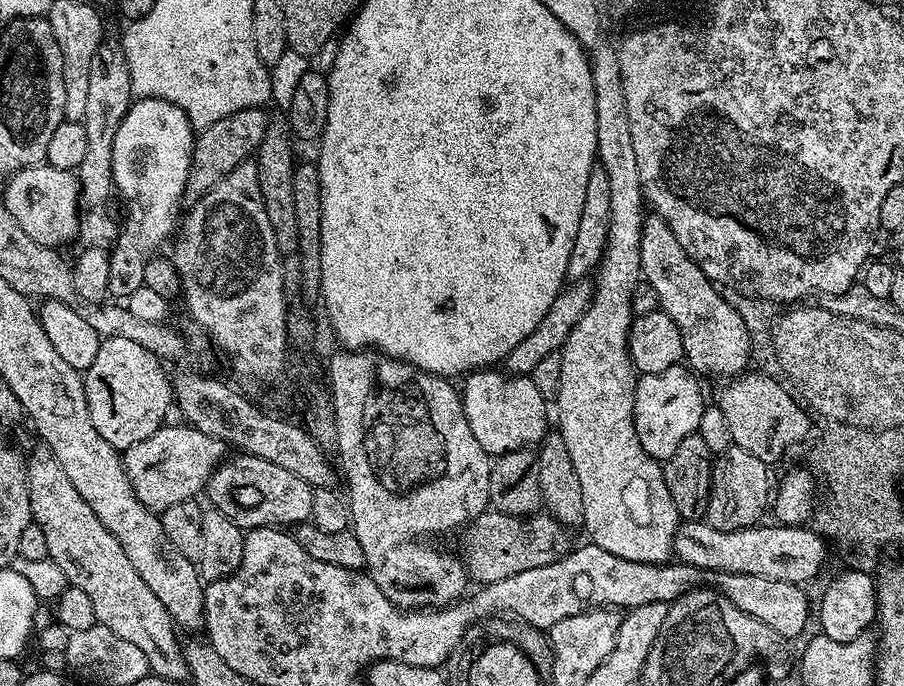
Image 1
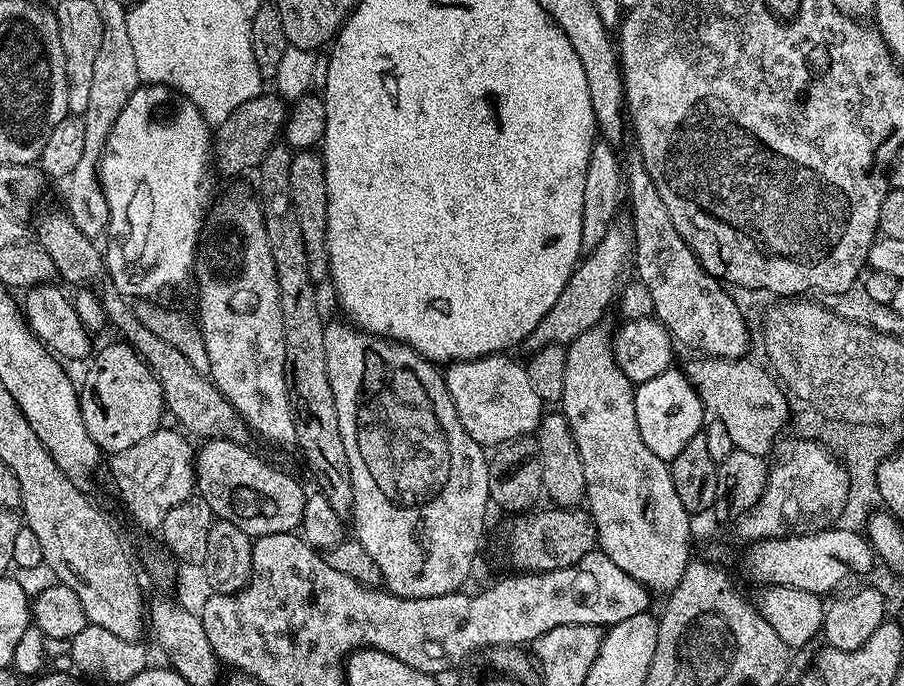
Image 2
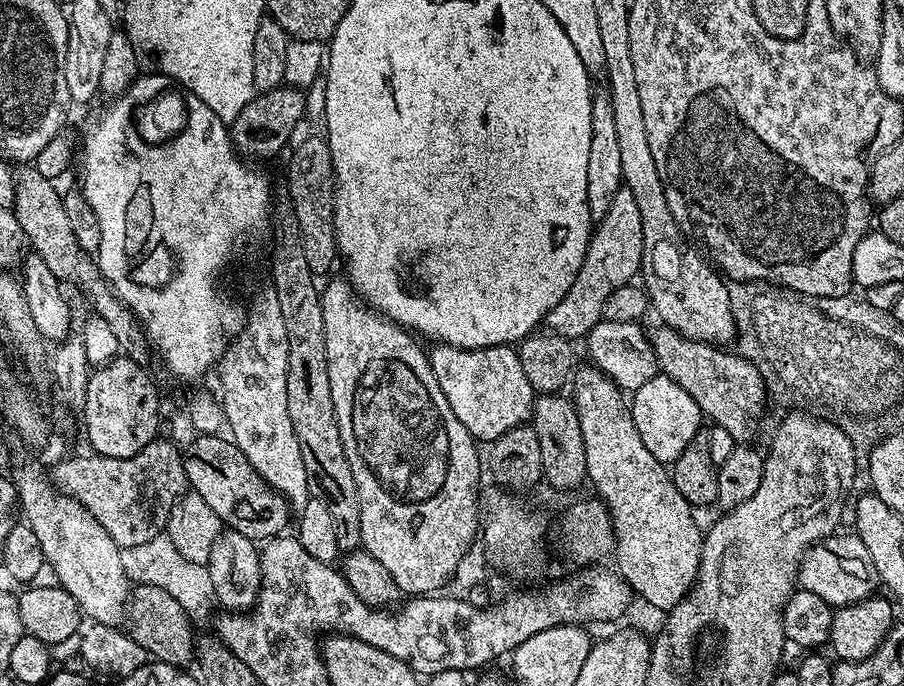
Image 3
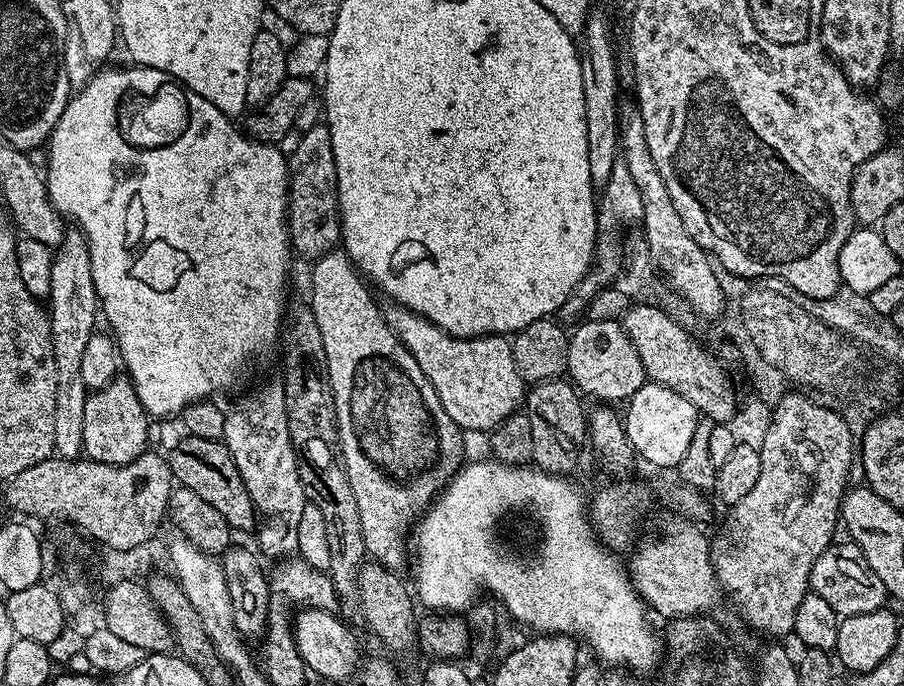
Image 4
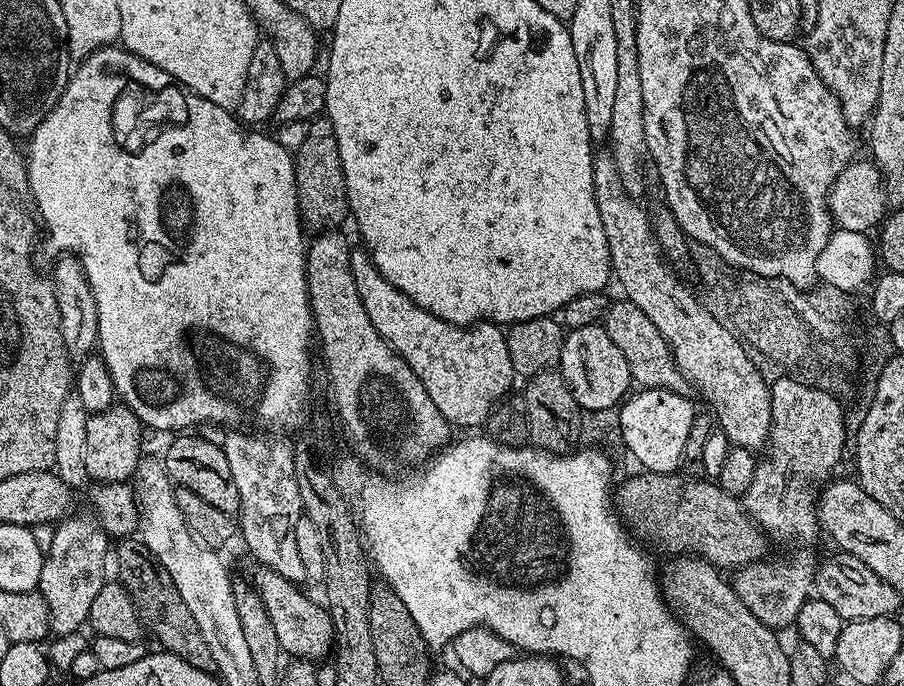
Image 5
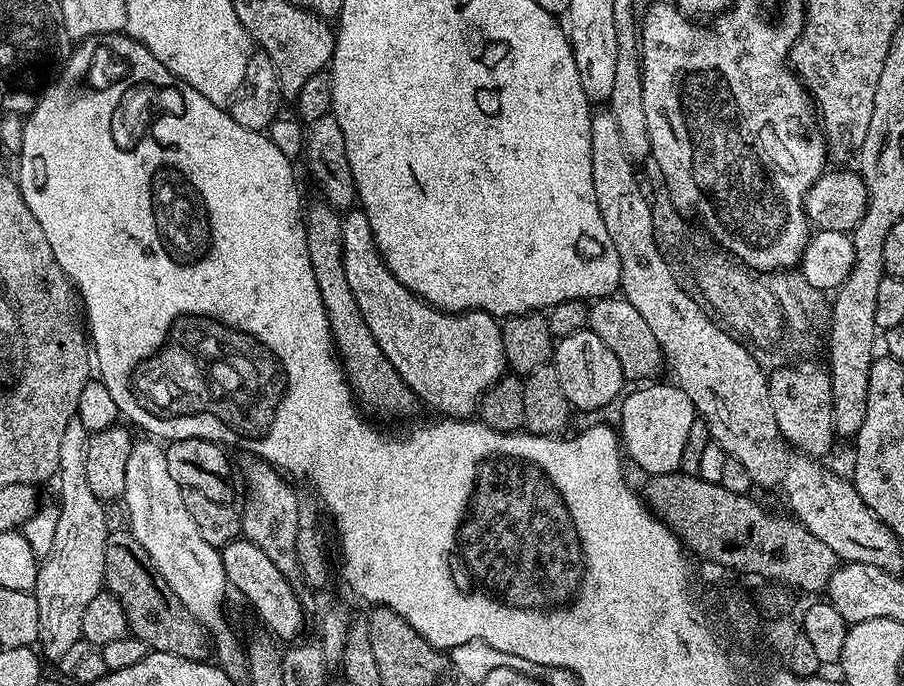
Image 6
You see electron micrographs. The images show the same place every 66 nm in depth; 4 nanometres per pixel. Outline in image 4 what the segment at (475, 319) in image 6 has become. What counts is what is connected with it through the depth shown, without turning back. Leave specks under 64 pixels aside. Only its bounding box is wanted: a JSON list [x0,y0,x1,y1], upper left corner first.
[383,302,526,433]

